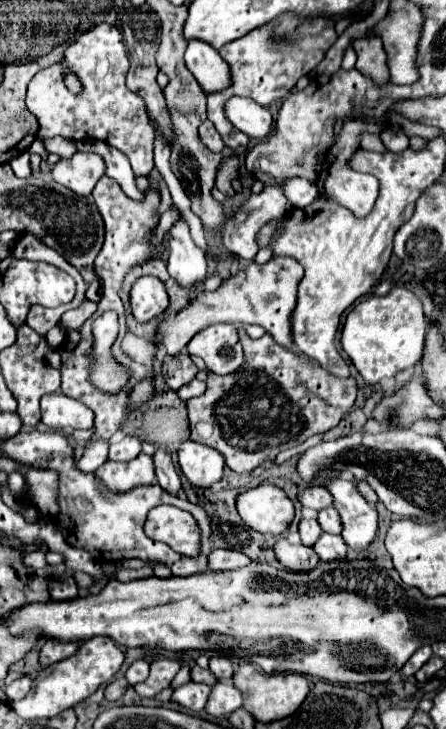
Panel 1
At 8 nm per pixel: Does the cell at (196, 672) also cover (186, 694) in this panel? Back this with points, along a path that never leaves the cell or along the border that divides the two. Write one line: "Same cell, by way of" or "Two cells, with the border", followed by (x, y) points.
Two cells, with the border (192, 680), (197, 683), (206, 683), (207, 685), (210, 685), (212, 688)

